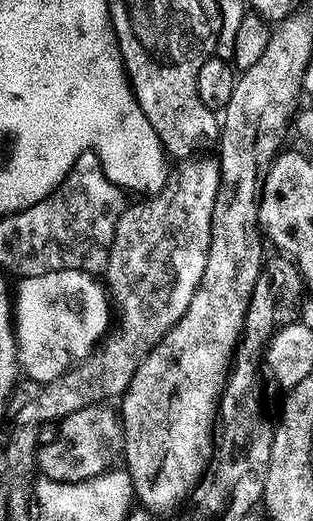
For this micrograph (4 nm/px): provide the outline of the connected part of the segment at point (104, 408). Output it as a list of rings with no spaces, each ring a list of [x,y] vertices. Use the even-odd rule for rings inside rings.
[[[105,403],[78,407],[74,410],[71,421],[60,424],[58,438],[42,446],[37,452],[37,467],[45,477],[57,482],[85,482],[109,471],[116,464],[113,462],[122,458],[126,428],[123,426],[122,416],[109,407],[112,406]]]

